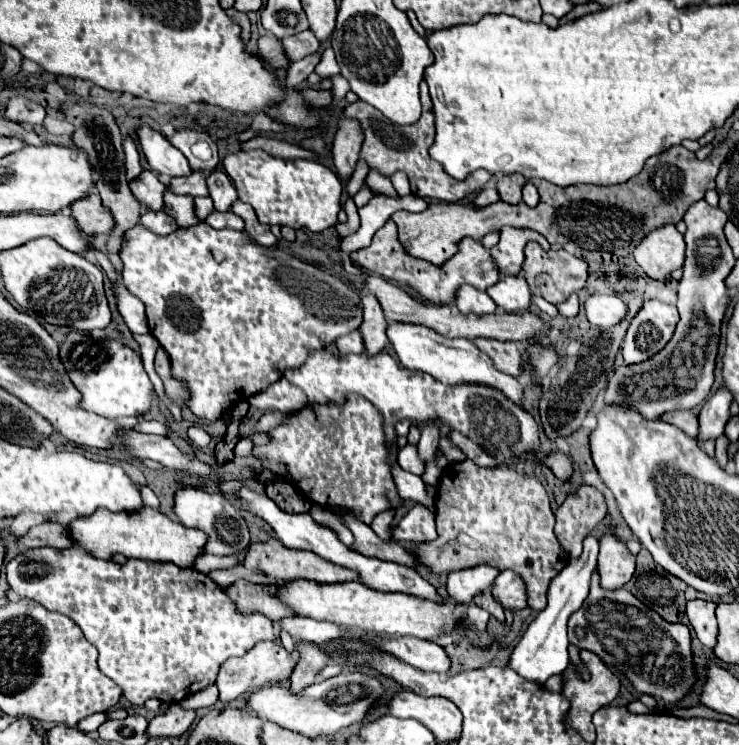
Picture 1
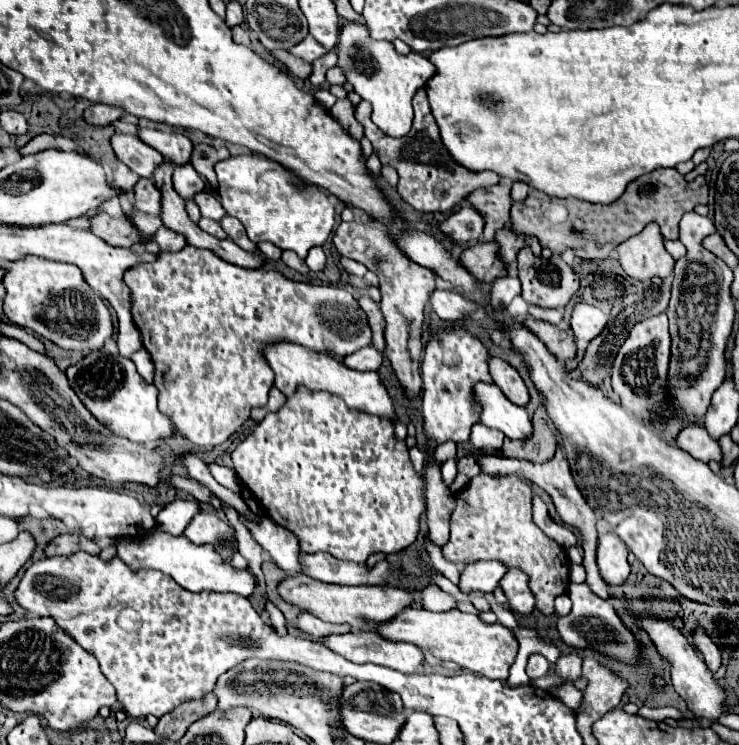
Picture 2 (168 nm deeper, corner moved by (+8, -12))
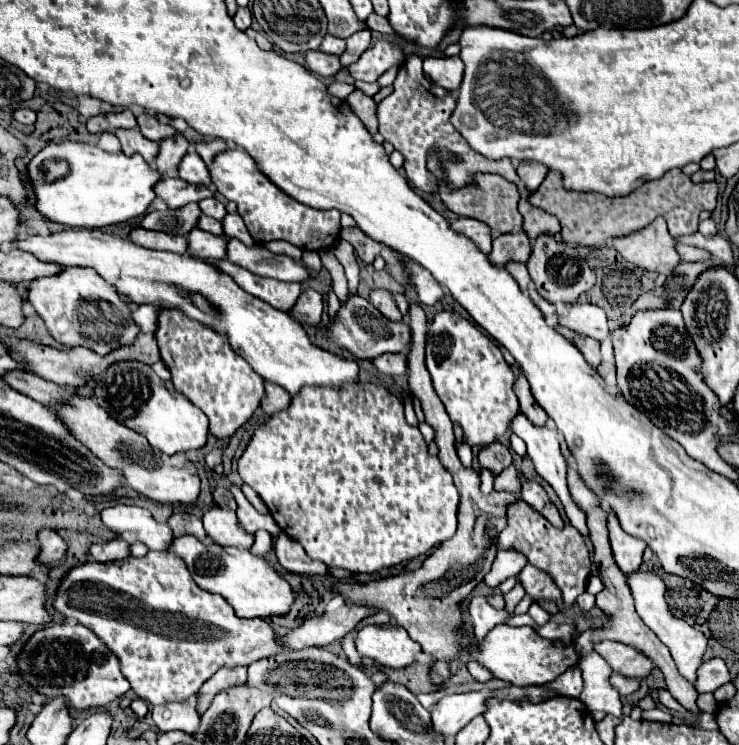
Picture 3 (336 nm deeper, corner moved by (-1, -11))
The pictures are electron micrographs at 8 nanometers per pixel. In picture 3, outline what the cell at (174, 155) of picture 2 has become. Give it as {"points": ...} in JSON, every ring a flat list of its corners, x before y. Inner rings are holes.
{"points":[[141,113,137,117,137,123,139,123,139,129,141,133,151,139,151,141,161,141,161,139,167,139,167,135,175,135,177,129,171,127,171,125,163,125,157,121,155,115,149,115,149,113]]}

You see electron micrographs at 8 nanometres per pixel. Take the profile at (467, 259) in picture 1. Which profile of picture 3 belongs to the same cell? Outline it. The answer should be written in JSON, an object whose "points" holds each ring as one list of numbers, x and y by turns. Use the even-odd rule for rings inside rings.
{"points":[[525,231,505,233,497,235,493,239,493,251,489,255,489,261,493,265,505,265,509,261,521,261,525,263,531,255,531,239]]}

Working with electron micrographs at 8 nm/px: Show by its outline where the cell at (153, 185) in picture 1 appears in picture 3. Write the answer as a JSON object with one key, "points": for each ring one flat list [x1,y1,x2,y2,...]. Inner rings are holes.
{"points":[[165,177,159,181,159,187,155,187,157,197,161,197,171,209,179,209,187,203,199,203,201,199,213,197,213,191,205,185,193,185,179,177]]}

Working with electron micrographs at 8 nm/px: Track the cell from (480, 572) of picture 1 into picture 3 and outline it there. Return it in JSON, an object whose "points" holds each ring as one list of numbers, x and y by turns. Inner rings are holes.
{"points":[[499,549,491,571,485,575,487,587,497,587,507,577,517,577,519,571,527,565,527,557,517,549]]}

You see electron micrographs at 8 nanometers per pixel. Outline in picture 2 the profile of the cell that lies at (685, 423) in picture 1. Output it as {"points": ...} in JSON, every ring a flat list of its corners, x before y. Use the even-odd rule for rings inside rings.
{"points":[[688,424,686,428,682,428,676,436,676,444,678,444,678,448,692,454,692,458,696,458,696,460,702,460,702,462,710,462,710,460,720,462,722,460,718,442,712,440,708,436,708,432,698,424]]}

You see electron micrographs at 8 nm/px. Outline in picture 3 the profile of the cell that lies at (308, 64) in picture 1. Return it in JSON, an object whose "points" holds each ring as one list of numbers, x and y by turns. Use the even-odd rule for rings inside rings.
{"points":[[367,29,365,31,357,31,355,35,351,35,347,39,347,49,341,55,341,63,345,67,349,67,351,63,355,63,363,55,363,51,369,49,369,45,371,45,371,33]]}

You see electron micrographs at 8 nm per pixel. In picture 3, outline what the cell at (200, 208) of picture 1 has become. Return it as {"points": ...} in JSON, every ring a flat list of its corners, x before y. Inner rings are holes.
{"points":[[189,203,181,209,167,209,167,211,151,211,139,223,143,229,151,231,165,231,175,235,187,235,195,229,195,221,199,219,201,211,197,203]]}

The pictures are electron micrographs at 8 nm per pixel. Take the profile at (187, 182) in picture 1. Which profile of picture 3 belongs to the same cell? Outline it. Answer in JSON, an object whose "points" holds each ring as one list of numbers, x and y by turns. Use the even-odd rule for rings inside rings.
{"points":[[195,151,187,153,187,155,181,159,177,171,179,171,179,177,185,179,187,183,199,183,199,185,209,185,209,183,211,183,211,181,209,181,207,165,203,163,203,159,201,159]]}

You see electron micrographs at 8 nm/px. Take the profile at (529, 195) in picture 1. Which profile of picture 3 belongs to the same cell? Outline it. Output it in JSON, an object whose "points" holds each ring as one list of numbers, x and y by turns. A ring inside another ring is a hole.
{"points":[[519,161,519,163,515,163,515,167,517,167,517,175,527,185,529,191,535,191,549,173,549,169,537,161]]}

